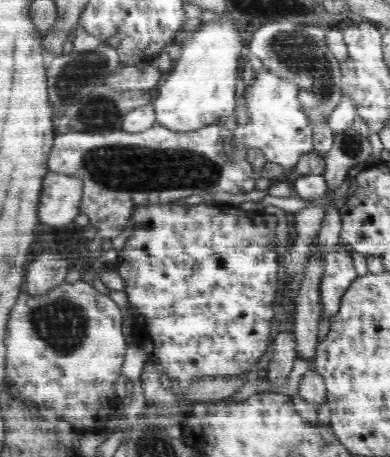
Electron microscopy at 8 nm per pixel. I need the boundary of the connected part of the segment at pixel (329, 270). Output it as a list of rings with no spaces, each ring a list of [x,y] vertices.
[[[331,252],[325,256],[323,278],[320,283],[322,312],[330,319],[337,314],[340,300],[348,286],[357,278],[349,253]]]

